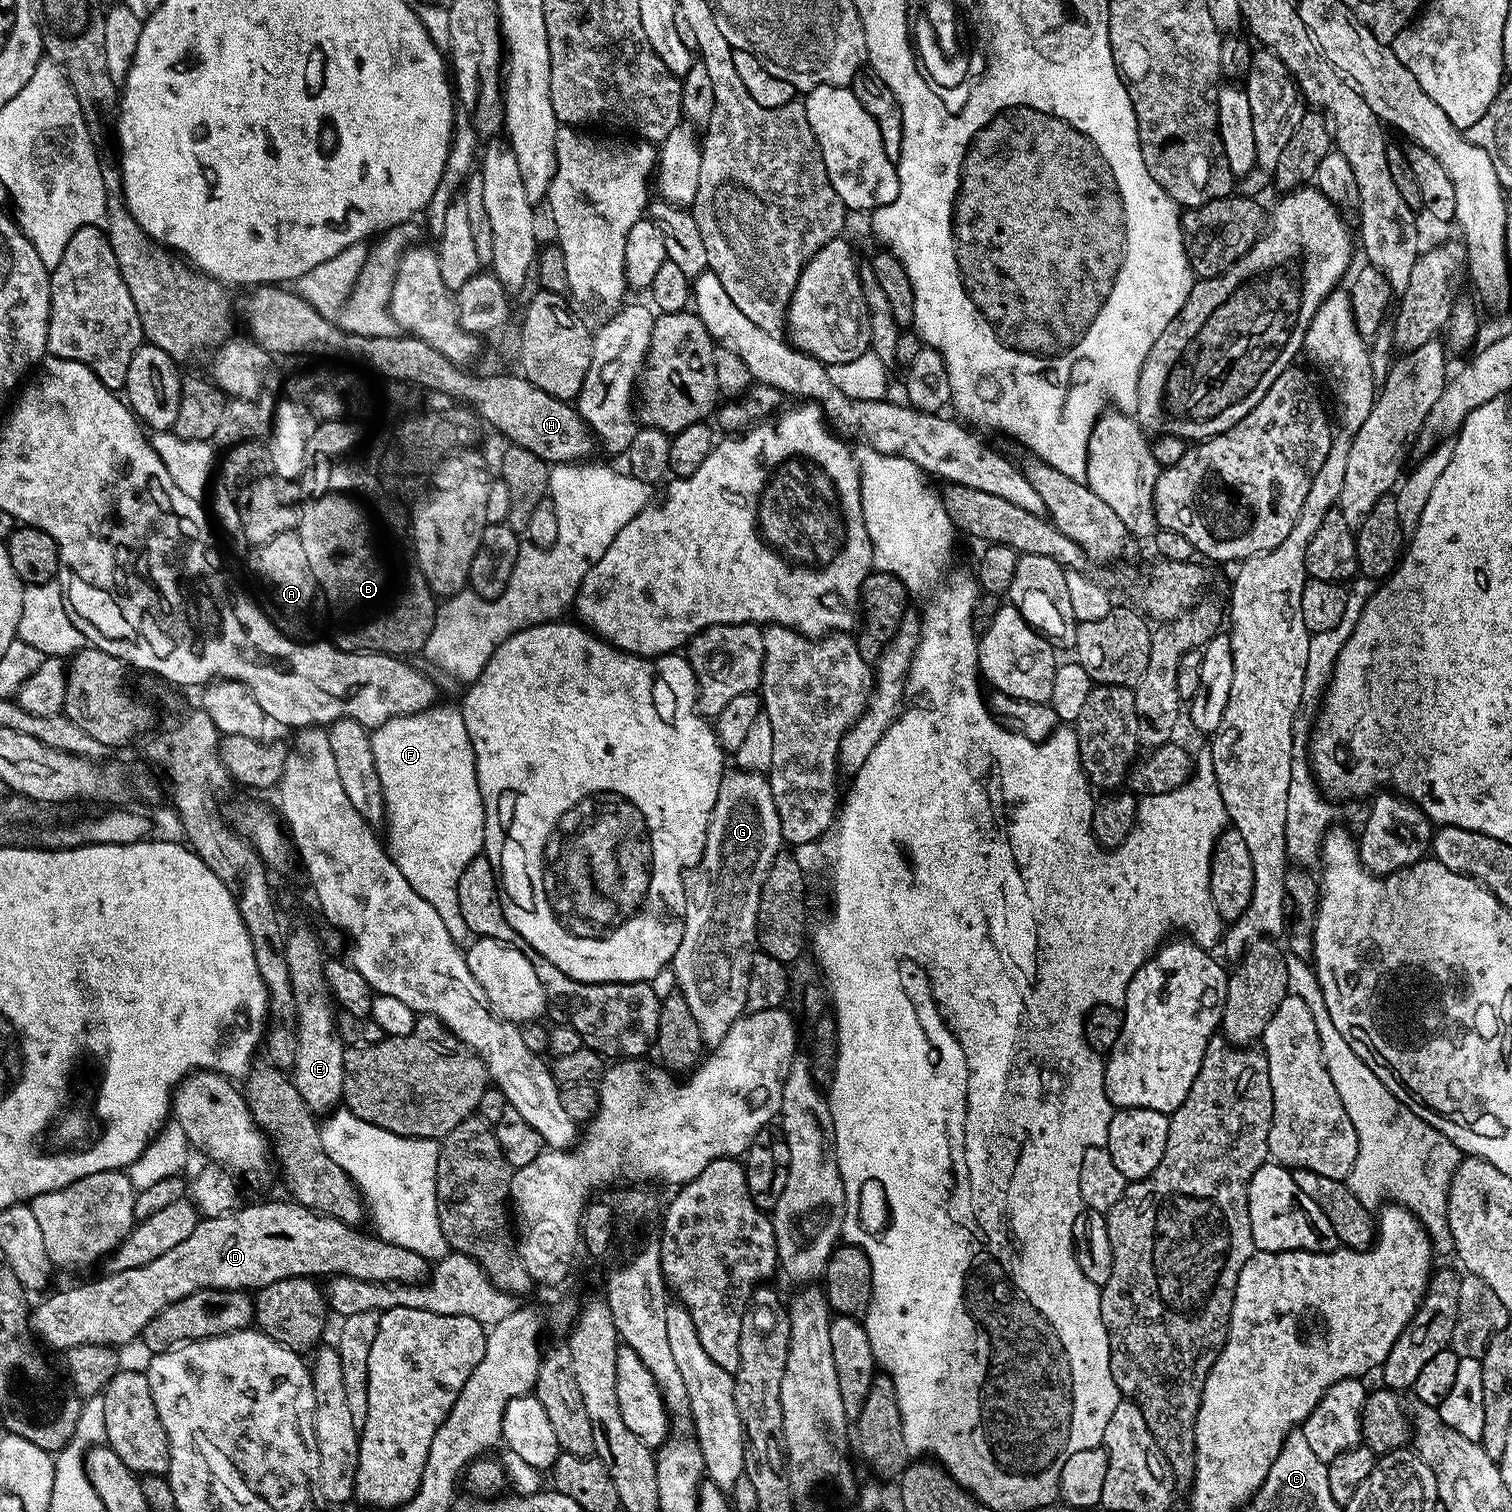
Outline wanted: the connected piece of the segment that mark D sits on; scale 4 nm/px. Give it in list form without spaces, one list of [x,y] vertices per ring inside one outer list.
[[[287,1202],[288,1204],[252,1204],[249,1208],[245,1206],[237,1207],[235,1212],[228,1212],[225,1216],[209,1216],[201,1219],[196,1225],[194,1234],[190,1234],[190,1238],[186,1238],[186,1242],[178,1242],[178,1246],[174,1246],[174,1250],[166,1250],[166,1254],[162,1254],[162,1258],[154,1258],[154,1262],[150,1262],[141,1268],[134,1270],[122,1270],[121,1272],[108,1272],[104,1274],[101,1280],[92,1280],[89,1284],[80,1284],[77,1288],[64,1288],[61,1292],[56,1292],[53,1296],[45,1295],[40,1305],[33,1307],[30,1312],[30,1327],[41,1341],[45,1340],[52,1348],[61,1348],[67,1350],[74,1347],[82,1347],[84,1345],[109,1345],[121,1346],[120,1344],[128,1344],[132,1339],[139,1337],[143,1333],[144,1328],[150,1322],[150,1318],[154,1318],[166,1306],[170,1306],[174,1302],[178,1302],[182,1298],[186,1298],[190,1294],[194,1294],[203,1288],[235,1288],[237,1290],[259,1290],[267,1286],[270,1282],[278,1282],[282,1278],[294,1278],[295,1276],[307,1276],[309,1278],[331,1278],[335,1276],[349,1276],[350,1278],[369,1280],[376,1283],[402,1283],[402,1284],[418,1284],[421,1283],[429,1275],[429,1261],[422,1258],[422,1254],[414,1254],[414,1250],[406,1250],[402,1246],[394,1246],[390,1242],[380,1239],[375,1234],[367,1236],[359,1227],[351,1224],[343,1224],[342,1221],[335,1220],[333,1217],[324,1216],[322,1213],[313,1212],[308,1208],[295,1202]]]

